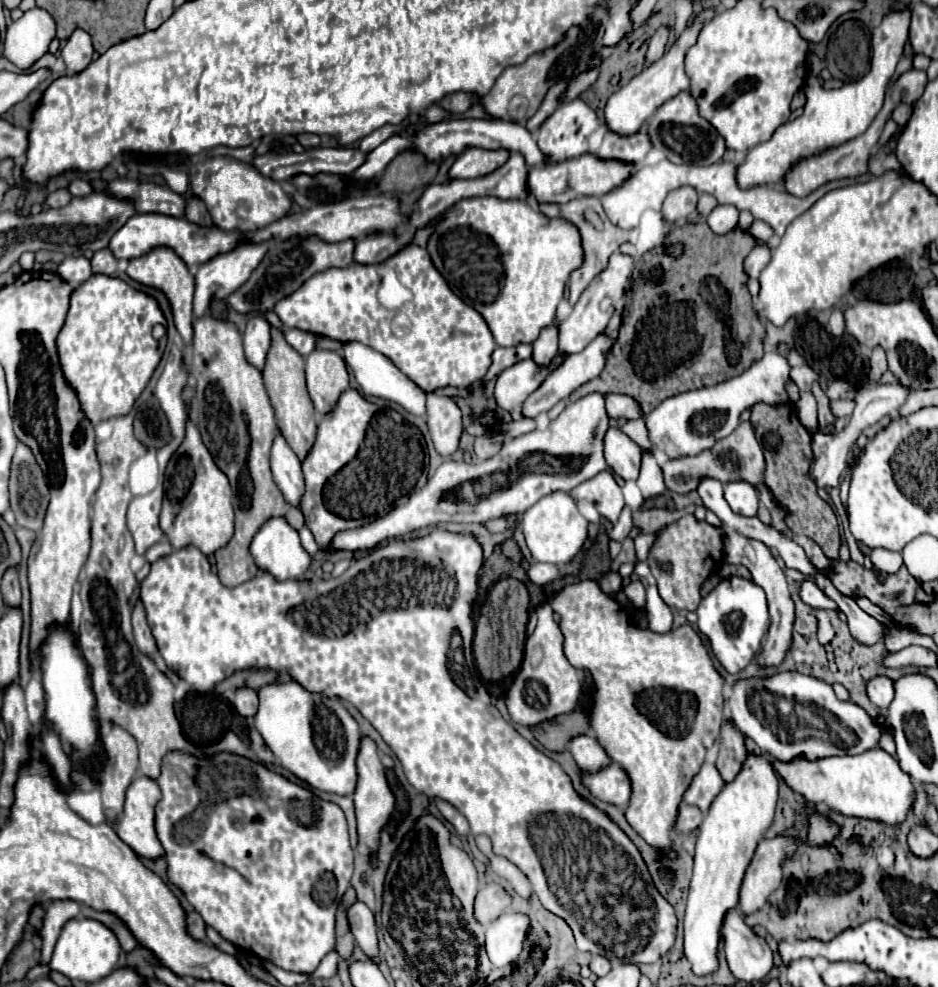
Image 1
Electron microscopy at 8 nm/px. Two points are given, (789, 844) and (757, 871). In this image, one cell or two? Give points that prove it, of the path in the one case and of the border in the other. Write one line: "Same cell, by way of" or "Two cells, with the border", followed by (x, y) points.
Same cell, by way of (770, 860)

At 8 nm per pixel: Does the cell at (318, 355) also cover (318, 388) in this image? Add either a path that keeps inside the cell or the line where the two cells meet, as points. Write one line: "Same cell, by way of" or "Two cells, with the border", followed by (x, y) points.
Same cell, by way of (322, 372)

